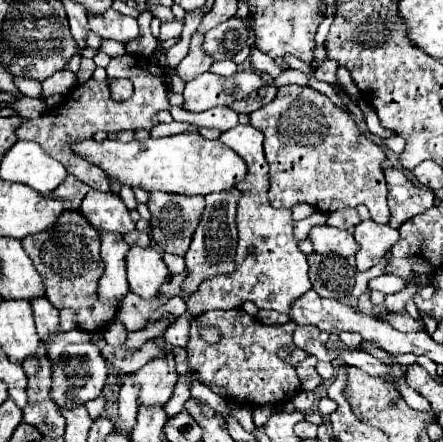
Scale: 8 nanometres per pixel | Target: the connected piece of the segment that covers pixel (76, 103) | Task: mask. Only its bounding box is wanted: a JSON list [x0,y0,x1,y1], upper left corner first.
[17,54,169,192]

